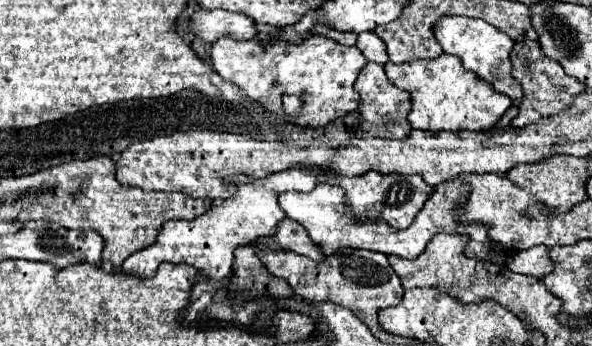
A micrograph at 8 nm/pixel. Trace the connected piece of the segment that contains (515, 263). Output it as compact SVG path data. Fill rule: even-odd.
M537 245L537 247L517 251L517 253L509 255L507 257L507 267L515 273L533 275L537 279L543 279L545 275L553 273L553 269L555 269L553 259L549 255L549 247L545 247L545 245Z

